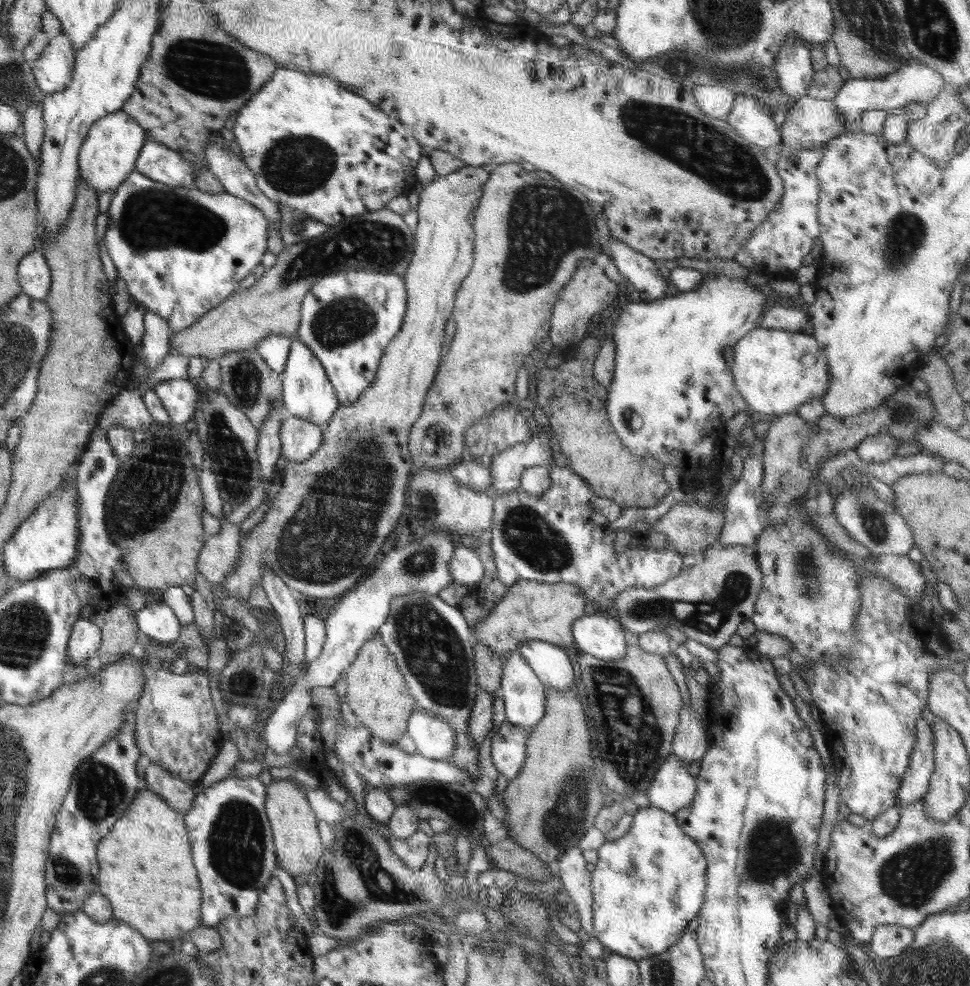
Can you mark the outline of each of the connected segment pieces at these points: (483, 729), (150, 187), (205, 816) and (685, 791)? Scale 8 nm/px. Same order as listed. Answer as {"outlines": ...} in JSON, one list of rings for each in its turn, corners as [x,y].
{"outlines":[[[[479,690],[467,723],[467,734],[474,745],[483,743],[486,736],[493,729],[493,702],[492,694],[486,690]]],[[[135,170],[128,175],[127,180],[113,194],[107,213],[109,222],[104,238],[110,258],[116,265],[117,274],[124,278],[130,297],[138,303],[144,304],[147,311],[155,312],[158,316],[168,321],[172,332],[180,331],[198,322],[198,319],[202,318],[204,314],[208,313],[212,308],[218,307],[224,300],[233,295],[239,289],[239,282],[244,280],[248,274],[251,274],[261,264],[264,254],[268,251],[269,222],[265,220],[263,212],[247,200],[242,200],[226,192],[208,194],[208,192],[198,190],[195,186],[192,186],[190,190],[188,188],[172,188],[166,186],[166,184],[157,183],[151,177],[144,176],[143,173]]],[[[229,777],[203,788],[183,814],[202,889],[202,925],[215,927],[229,916],[251,915],[256,911],[260,891],[275,875],[277,860],[265,811],[266,788],[258,777]]],[[[670,755],[660,766],[646,792],[652,807],[676,816],[678,810],[692,804],[696,796],[696,780],[676,755]]]]}

